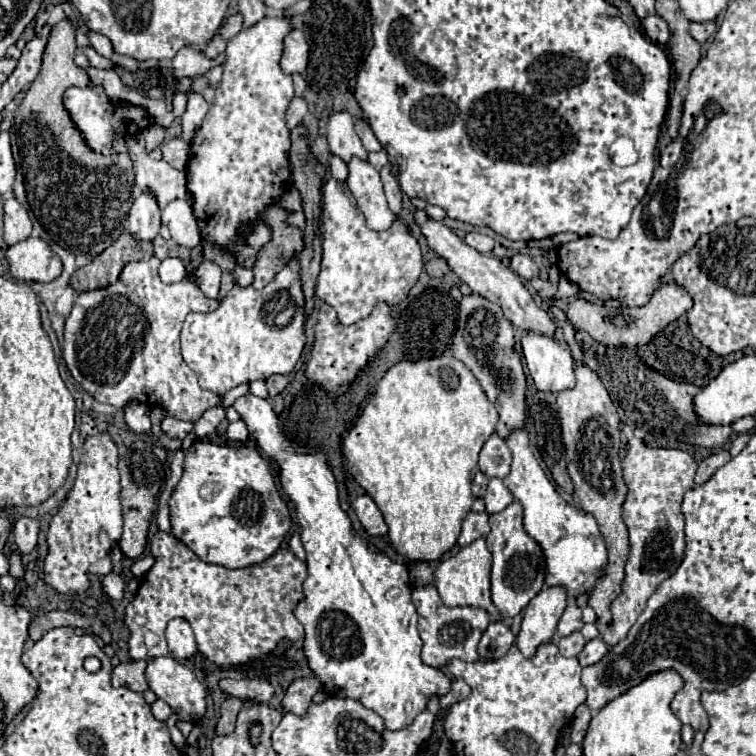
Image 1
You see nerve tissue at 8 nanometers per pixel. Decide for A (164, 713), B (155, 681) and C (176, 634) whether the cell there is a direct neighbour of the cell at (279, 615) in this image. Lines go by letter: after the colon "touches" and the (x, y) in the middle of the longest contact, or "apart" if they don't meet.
A: apart
B: touches (158, 656)
C: touches (190, 626)

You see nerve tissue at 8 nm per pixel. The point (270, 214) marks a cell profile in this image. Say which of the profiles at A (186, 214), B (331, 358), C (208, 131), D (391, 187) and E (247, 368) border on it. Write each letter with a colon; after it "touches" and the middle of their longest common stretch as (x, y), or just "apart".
A: apart
B: apart
C: touches (268, 228)
D: apart
E: touches (269, 282)

